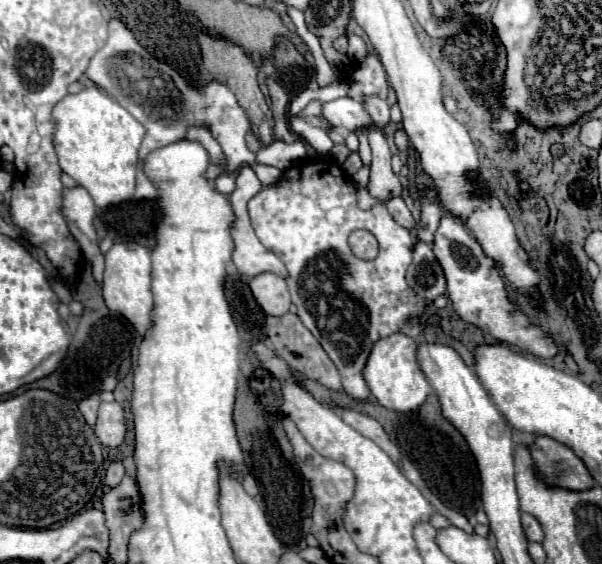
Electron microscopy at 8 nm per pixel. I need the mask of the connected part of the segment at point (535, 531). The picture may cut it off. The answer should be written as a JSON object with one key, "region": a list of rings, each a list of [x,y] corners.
{"region":[[[522,512],[522,526],[524,526],[524,532],[526,532],[526,538],[530,542],[542,542],[544,540],[544,530],[540,526],[540,522],[528,514],[528,512]]]}

